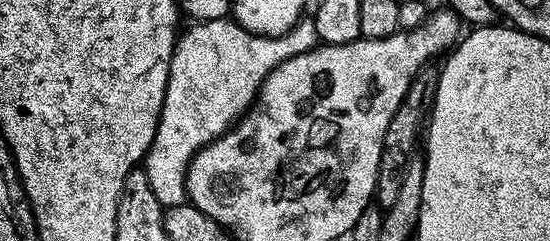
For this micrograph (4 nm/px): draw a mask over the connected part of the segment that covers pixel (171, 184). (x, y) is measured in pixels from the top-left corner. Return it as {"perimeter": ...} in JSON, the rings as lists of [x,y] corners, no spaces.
{"perimeter":[[[232,18],[201,20],[189,25],[179,33],[174,46],[158,130],[142,161],[150,190],[154,190],[154,198],[165,210],[188,200],[186,174],[198,150],[236,127],[256,103],[262,82],[276,67],[318,44],[311,18],[302,18],[281,36],[259,36]]]}

